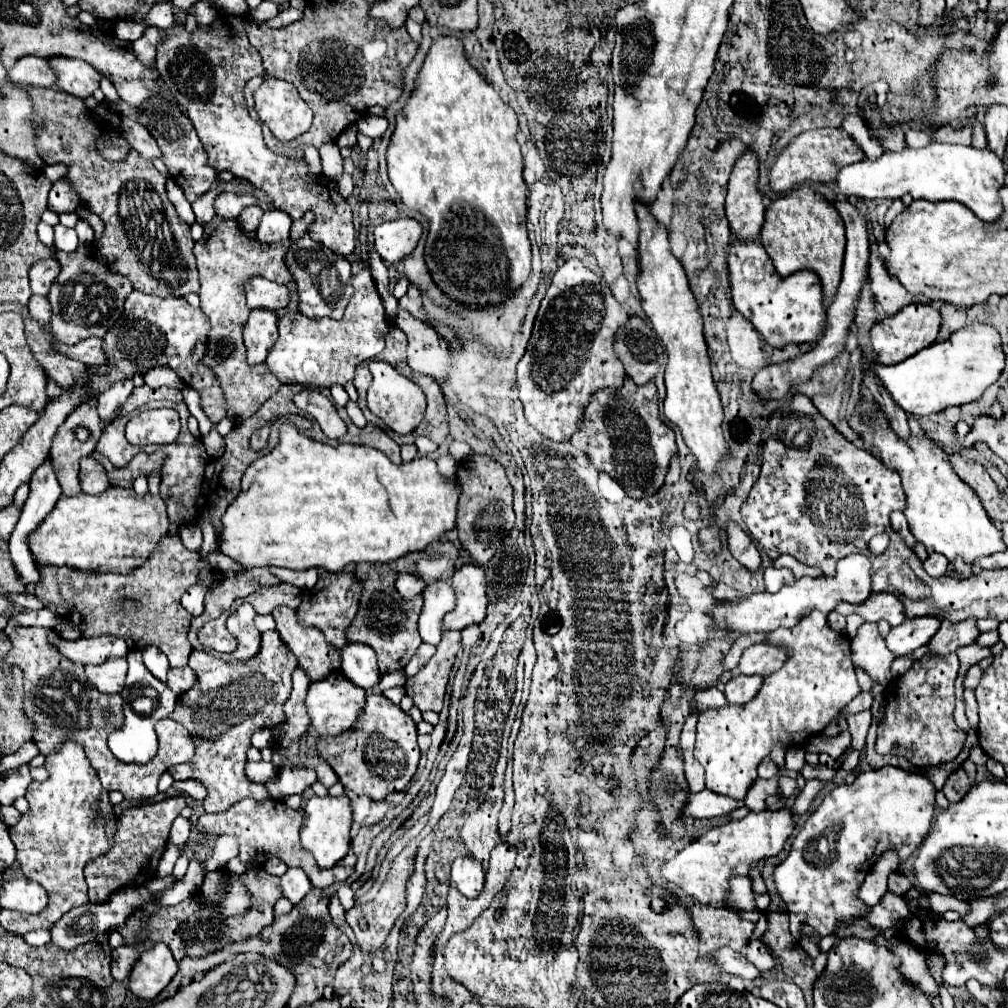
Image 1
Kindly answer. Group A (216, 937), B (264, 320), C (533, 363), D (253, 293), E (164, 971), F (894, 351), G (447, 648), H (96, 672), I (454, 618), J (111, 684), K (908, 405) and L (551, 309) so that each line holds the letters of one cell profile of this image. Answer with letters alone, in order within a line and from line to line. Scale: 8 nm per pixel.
A
B
C L
D
E
F
G
H J
I
K

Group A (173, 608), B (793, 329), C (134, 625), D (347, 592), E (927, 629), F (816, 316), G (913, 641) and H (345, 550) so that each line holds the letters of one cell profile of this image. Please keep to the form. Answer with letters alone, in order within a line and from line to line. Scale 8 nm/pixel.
A C
B F
D
E G
H

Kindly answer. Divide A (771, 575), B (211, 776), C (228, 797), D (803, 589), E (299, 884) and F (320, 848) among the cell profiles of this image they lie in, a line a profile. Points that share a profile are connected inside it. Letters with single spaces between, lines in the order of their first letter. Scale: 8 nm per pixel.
A
B C
D
E
F

